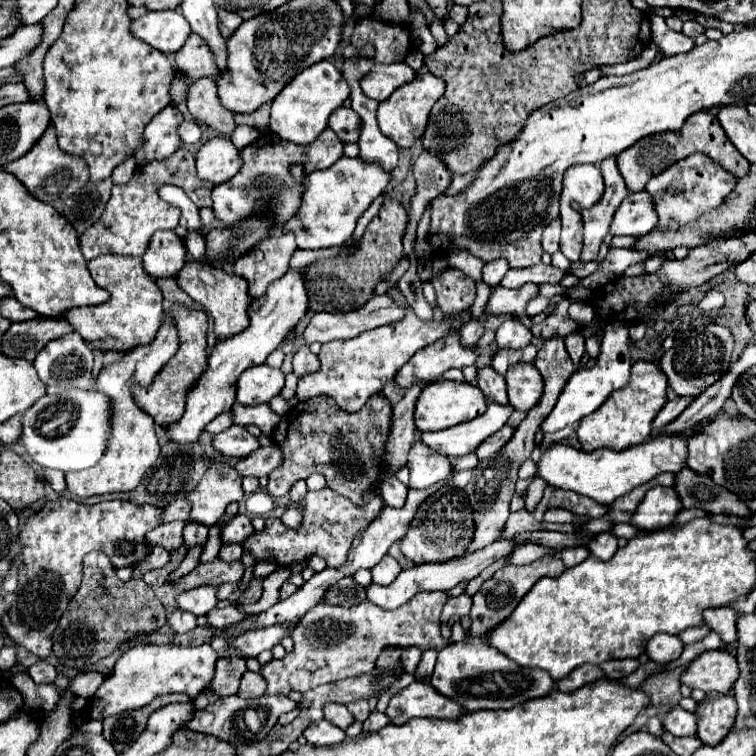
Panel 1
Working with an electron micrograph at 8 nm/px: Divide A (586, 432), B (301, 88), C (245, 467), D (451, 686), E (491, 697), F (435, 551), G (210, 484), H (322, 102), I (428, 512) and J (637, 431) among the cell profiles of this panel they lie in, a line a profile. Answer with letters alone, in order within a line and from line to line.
A J
B H
C
D E
F I
G

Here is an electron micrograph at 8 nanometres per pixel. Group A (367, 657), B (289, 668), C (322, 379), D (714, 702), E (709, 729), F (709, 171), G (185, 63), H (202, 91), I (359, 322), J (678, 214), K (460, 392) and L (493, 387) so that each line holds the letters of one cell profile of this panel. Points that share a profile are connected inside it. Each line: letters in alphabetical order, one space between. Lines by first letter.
A B
C
D E
F J
G
H
I
K
L

